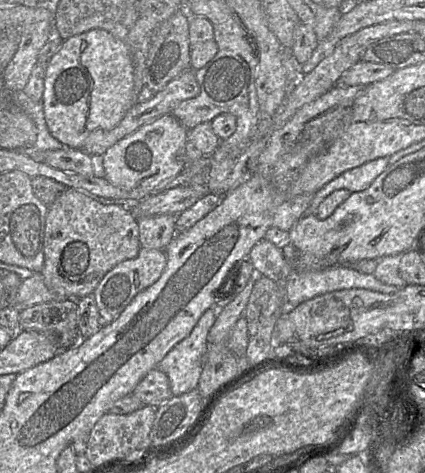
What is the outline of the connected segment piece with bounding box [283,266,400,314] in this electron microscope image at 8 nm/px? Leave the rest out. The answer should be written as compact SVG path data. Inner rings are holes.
M331 266L321 270L310 271L295 271L292 268L292 272L285 285L285 303L283 305L283 314L290 313L298 305L313 299L314 297L347 289L366 289L382 294L393 294L400 290L396 286L380 282L373 274L360 273L348 266Z

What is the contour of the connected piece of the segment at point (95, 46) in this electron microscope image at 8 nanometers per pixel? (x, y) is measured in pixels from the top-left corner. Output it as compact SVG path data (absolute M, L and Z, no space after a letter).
M94 29L62 42L46 65L42 104L47 128L65 147L82 149L86 138L97 129L115 128L132 107L134 68L129 47L109 32Z

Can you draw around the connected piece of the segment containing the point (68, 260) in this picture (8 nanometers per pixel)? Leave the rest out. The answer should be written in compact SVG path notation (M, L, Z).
M66 188L48 206L43 241L44 265L40 273L49 290L59 297L78 300L92 295L108 271L124 260L135 258L140 248L137 217L128 206L101 203L76 189Z

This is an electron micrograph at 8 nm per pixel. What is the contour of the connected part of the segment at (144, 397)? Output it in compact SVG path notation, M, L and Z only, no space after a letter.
M158 368L149 371L131 394L141 400L144 405L152 407L158 407L174 396L168 376Z

